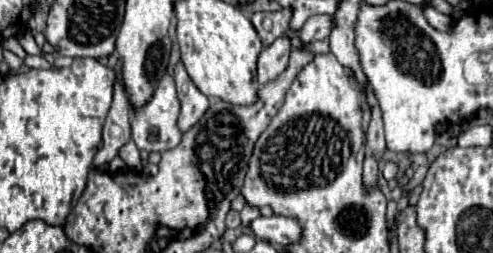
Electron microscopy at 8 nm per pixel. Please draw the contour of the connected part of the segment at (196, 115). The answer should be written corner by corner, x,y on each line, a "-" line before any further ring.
182,62
174,66
174,80
176,80
176,92
182,102
182,112
178,118
178,126
182,132
192,128
208,110
208,98
194,86
190,76
186,74

